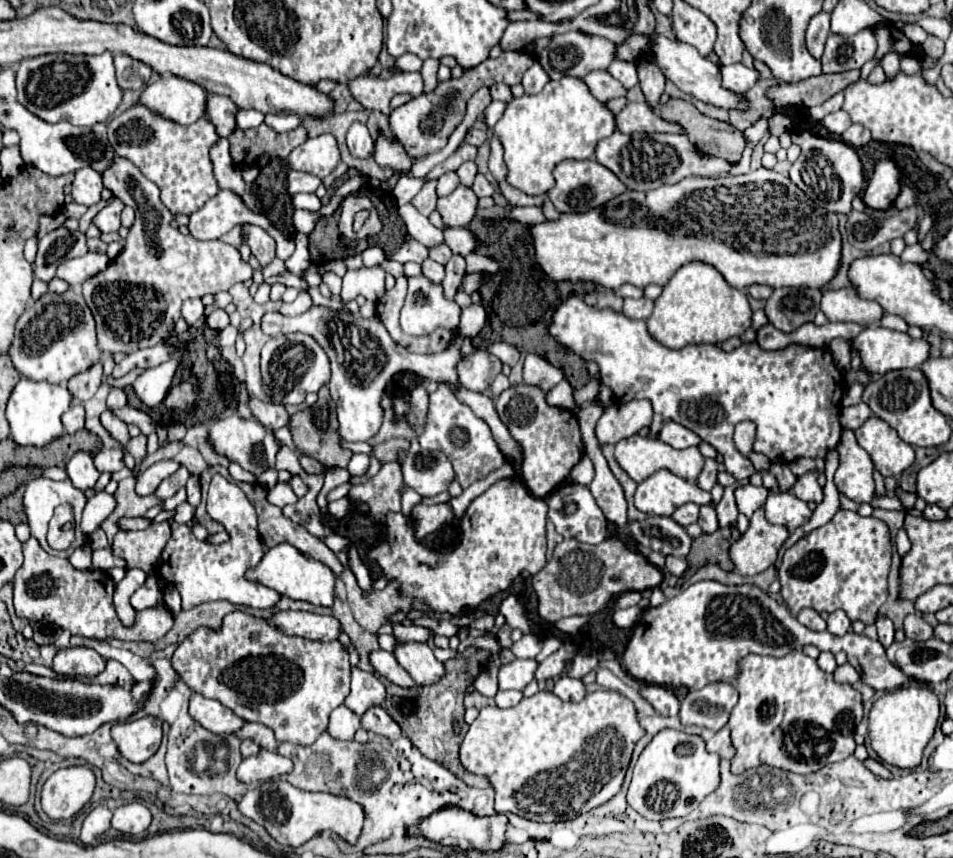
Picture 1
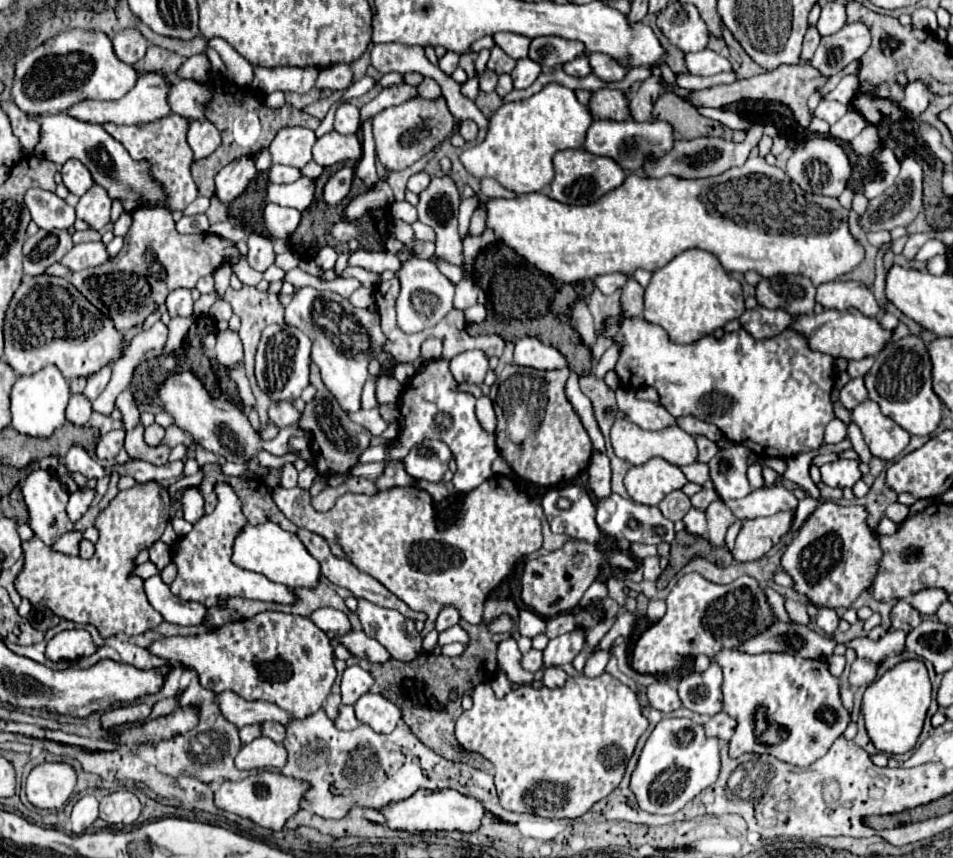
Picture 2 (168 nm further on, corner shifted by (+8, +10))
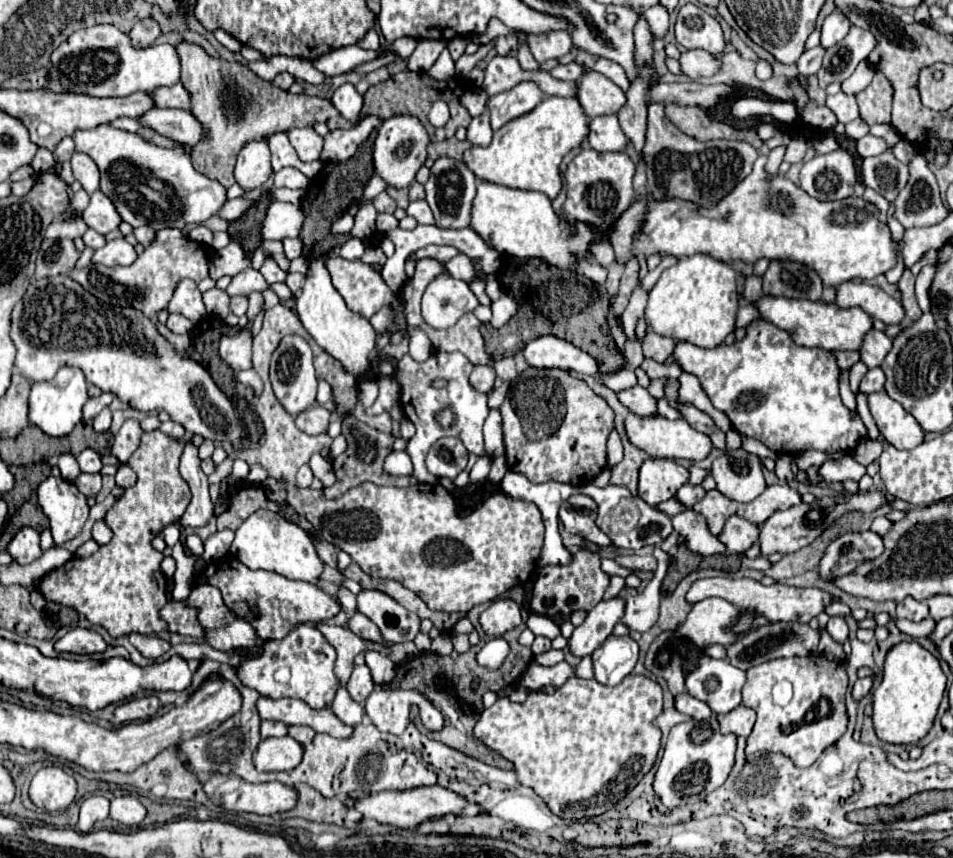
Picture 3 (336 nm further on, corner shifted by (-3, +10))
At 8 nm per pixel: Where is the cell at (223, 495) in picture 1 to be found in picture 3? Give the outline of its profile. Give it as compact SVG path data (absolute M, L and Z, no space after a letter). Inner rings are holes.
M231 555L223 557L219 563L207 565L205 573L197 577L197 583L209 583L219 587L225 605L237 611L239 615L245 615L245 619L255 627L261 639L283 639L301 623L327 621L341 611L341 603L335 597L321 591L317 585L307 581L291 581L269 571L251 571ZM249 603L253 603L261 611L261 617L253 619L253 615L245 611Z

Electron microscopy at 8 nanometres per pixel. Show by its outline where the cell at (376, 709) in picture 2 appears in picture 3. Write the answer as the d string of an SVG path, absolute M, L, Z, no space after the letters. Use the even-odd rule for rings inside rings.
M375 687L365 701L365 713L373 725L385 733L401 735L409 725L409 707L413 703L413 691Z

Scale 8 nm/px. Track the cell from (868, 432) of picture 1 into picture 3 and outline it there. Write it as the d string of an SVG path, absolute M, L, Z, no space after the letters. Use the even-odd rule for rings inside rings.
M885 391L869 395L869 409L887 443L897 449L913 449L923 441L923 429L915 417L903 411L903 405L893 401Z

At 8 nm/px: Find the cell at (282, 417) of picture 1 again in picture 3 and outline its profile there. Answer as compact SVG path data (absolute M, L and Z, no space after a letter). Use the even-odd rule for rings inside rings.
M319 405L319 407L311 407L309 411L303 411L301 415L297 415L295 423L297 427L301 427L301 431L309 435L321 435L321 433L327 433L329 417L331 417L331 411Z

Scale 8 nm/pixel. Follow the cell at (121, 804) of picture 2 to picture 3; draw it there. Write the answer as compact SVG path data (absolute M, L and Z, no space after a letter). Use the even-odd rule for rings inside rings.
M123 795L111 801L111 819L123 825L139 825L145 819L145 807L133 795Z

